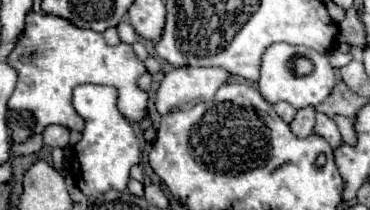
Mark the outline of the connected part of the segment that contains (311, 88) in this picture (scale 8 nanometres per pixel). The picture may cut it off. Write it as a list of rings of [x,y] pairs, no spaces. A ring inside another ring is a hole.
[[[276,44],[276,46],[270,46],[266,52],[264,52],[264,58],[262,58],[262,72],[260,72],[260,80],[258,80],[258,90],[262,94],[262,98],[270,104],[276,104],[276,102],[288,102],[292,104],[294,108],[304,108],[304,106],[316,106],[320,102],[324,102],[332,88],[334,88],[336,80],[334,80],[334,68],[330,66],[328,62],[328,56],[326,54],[320,54],[316,50],[308,50],[304,46],[292,46],[292,44]],[[296,56],[306,56],[312,60],[314,64],[314,70],[312,74],[308,76],[296,76],[294,70],[290,68],[290,60],[296,58]]]

